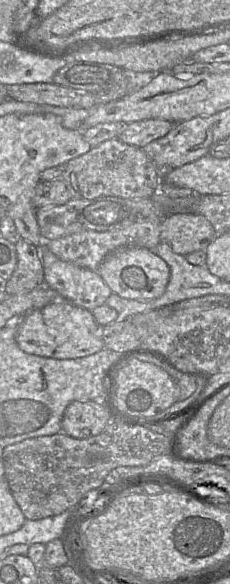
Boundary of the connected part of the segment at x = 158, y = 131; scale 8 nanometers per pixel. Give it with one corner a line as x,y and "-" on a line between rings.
160,119
127,123
117,138
126,144
144,148
152,141
168,134
173,126
172,122

